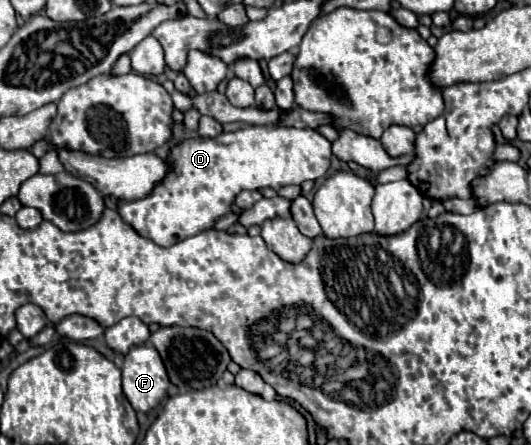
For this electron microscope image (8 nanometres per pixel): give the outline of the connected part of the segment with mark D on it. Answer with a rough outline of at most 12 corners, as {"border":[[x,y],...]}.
{"border":[[314,129],[184,139],[118,215],[160,247],[212,229],[244,189],[320,179]]}

